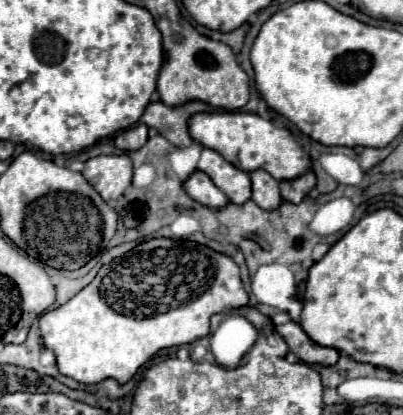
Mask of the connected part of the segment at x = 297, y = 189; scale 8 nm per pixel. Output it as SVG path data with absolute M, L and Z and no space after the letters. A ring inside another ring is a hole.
M307 170L303 176L295 180L283 180L281 182L281 196L285 202L301 204L303 198L315 188L315 174L313 170Z

